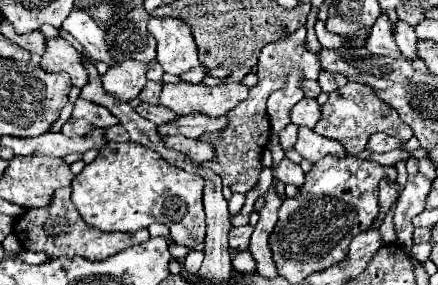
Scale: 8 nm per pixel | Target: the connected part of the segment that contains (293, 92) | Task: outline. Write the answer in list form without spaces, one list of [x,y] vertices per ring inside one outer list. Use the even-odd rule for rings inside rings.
[[[300,70],[292,72],[284,88],[276,90],[268,98],[268,117],[272,134],[279,134],[280,130],[284,130],[290,124],[290,108],[304,98],[300,90],[300,78],[302,78]]]

